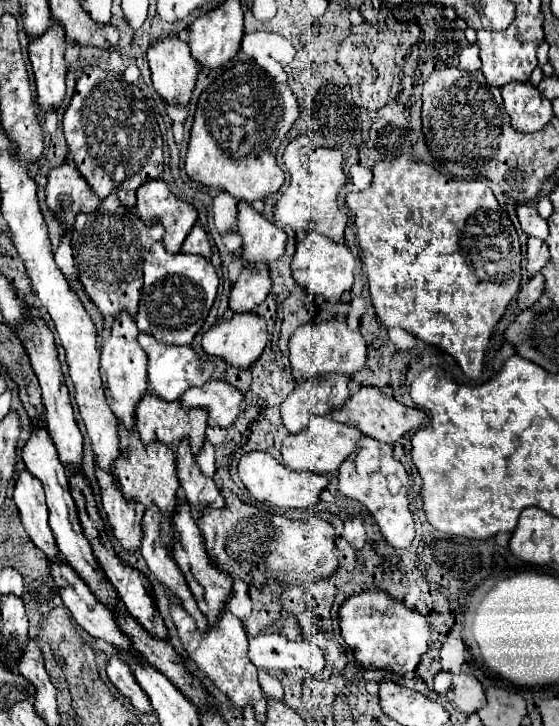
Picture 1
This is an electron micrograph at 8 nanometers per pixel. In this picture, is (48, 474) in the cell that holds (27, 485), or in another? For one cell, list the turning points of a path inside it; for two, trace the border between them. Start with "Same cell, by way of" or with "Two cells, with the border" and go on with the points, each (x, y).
Two cells, with the border (27, 469), (35, 478), (38, 478), (43, 483), (46, 503), (49, 509), (49, 526), (54, 534), (60, 555)

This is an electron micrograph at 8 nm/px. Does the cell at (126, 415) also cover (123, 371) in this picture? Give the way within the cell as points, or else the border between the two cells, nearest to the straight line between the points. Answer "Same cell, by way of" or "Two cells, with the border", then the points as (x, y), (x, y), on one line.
Same cell, by way of (128, 392)

